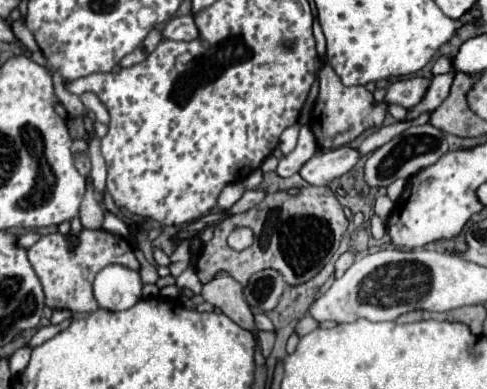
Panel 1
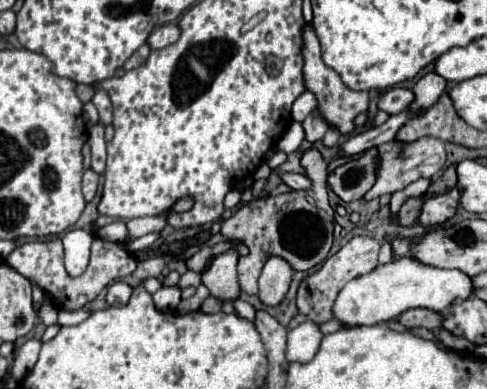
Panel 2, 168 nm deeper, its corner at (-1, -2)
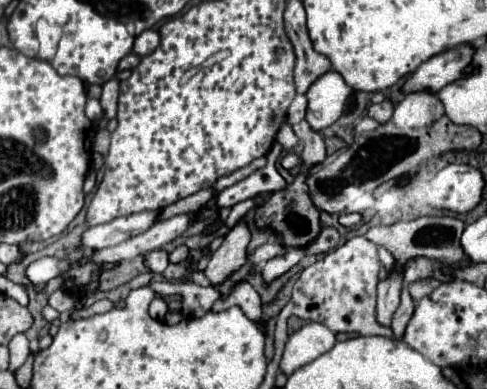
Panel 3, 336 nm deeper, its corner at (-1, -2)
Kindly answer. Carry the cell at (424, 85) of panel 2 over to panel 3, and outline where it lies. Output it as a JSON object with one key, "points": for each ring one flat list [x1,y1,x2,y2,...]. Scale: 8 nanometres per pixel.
{"points":[[414,92,408,94,392,114,392,122,398,128,422,128,434,124,444,116,444,106,432,92]]}

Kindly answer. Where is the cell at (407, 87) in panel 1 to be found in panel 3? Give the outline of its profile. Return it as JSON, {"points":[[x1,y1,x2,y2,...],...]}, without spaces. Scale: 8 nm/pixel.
{"points":[[384,100,384,102,380,102,380,104,372,104,372,106,368,108,368,116,374,118,376,122,384,124,384,122,388,122,388,120,392,118,392,110,394,110,394,106,392,106,388,100]]}

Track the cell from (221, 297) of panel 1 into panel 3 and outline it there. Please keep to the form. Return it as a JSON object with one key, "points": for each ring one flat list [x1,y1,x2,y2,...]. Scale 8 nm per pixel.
{"points":[[238,222,224,238,222,246,212,254,204,274,212,284,222,282,246,262,246,248,250,242,250,230,244,222]]}

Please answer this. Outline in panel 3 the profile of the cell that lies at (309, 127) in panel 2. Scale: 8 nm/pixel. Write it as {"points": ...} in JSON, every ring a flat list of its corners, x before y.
{"points":[[328,70,322,74,306,92,308,98,308,110,306,110,306,120,314,130,324,130,330,124,334,124,348,102,348,98,354,94,350,86,346,86,344,78]]}

